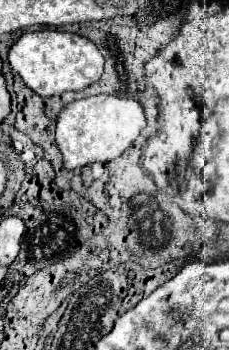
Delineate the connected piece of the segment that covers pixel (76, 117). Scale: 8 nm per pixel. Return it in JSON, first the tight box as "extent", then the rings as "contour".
{"extent":[56,96,146,170],"contour":[[[90,96],[76,100],[62,108],[56,122],[56,144],[62,152],[64,168],[76,170],[84,166],[92,166],[94,162],[110,162],[118,158],[144,130],[146,118],[142,104],[136,100],[126,100],[118,96]]]}

